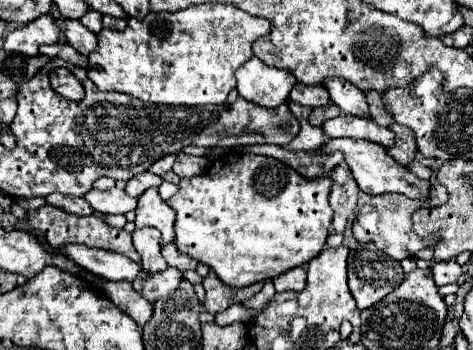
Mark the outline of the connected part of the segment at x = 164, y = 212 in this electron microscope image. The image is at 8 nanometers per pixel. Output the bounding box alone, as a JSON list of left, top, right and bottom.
[135,189,175,247]

